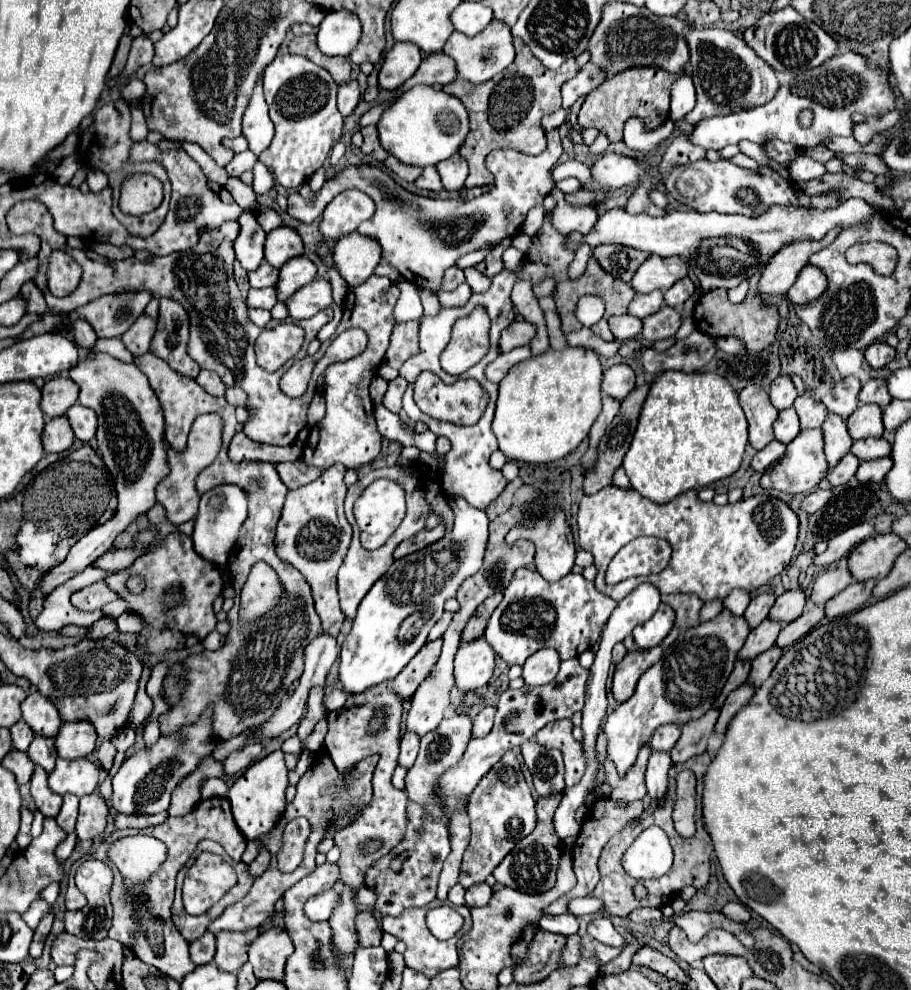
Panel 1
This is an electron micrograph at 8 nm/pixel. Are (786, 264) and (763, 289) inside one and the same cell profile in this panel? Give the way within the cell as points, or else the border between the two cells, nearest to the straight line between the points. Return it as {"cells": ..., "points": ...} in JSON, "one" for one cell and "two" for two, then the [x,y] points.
{"cells":"one","points":[[780,281]]}

